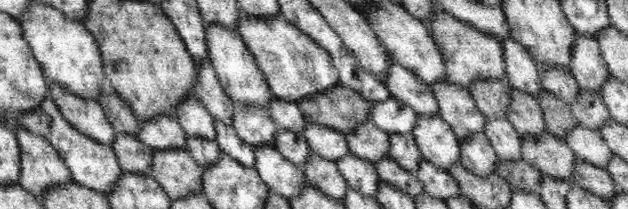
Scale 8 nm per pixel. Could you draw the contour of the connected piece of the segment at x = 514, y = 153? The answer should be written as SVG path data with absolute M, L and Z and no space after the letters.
M487 118L487 120L487 127L484 134L488 137L498 158L503 161L523 160L520 135L516 132L514 124L503 118Z

